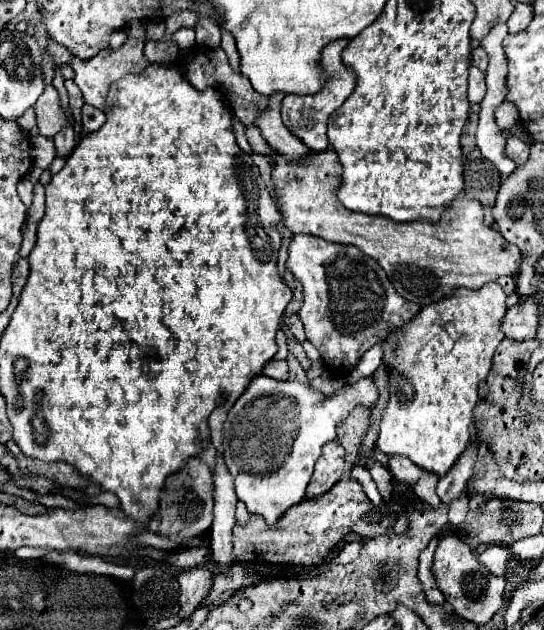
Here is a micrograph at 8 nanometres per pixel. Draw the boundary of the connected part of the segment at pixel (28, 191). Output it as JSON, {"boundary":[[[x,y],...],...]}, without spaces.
{"boundary":[[[22,180],[20,184],[18,184],[18,194],[20,194],[20,200],[26,204],[26,206],[30,206],[32,204],[32,198],[34,198],[34,192],[32,192],[32,182],[30,180]]]}

